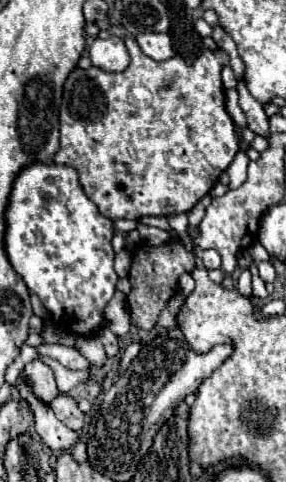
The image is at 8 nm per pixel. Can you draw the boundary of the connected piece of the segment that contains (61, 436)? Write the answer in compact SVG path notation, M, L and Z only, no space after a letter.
M26 381L20 383L18 387L18 395L22 401L28 403L28 407L32 409L34 413L34 427L36 427L36 433L40 437L40 441L52 449L52 451L70 451L78 441L80 441L80 435L72 429L68 429L62 421L56 419L52 407L44 401L40 401L30 385Z

